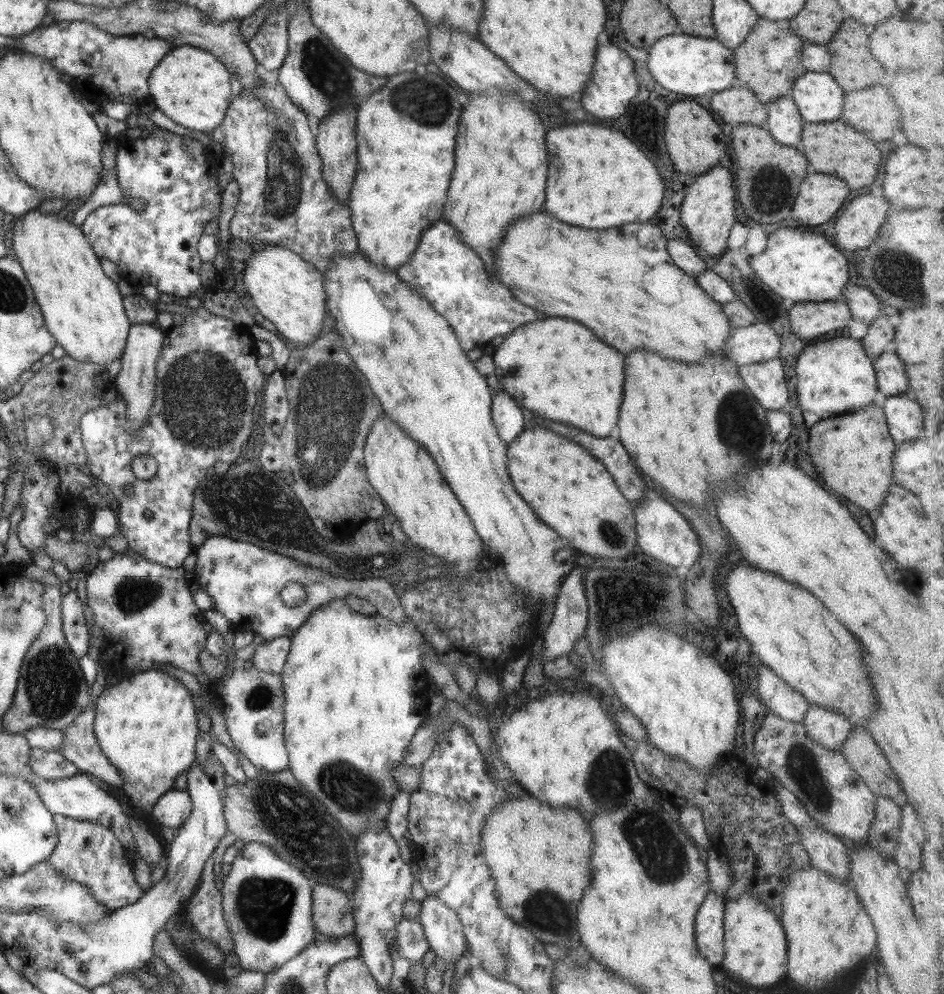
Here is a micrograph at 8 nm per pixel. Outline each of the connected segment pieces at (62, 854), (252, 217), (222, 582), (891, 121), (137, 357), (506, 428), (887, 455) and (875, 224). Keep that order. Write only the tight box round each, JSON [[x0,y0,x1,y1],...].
[[46,814,143,911],[149,79,357,275],[193,536,407,640],[841,86,899,140],[114,323,164,433],[490,388,523,444],[809,403,893,510],[833,196,887,250]]

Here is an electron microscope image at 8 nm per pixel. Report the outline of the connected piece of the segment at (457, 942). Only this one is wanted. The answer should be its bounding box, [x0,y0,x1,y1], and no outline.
[417,894,466,973]

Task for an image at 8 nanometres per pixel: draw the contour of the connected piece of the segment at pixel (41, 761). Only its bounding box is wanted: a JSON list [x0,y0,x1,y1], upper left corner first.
[28,748,78,780]

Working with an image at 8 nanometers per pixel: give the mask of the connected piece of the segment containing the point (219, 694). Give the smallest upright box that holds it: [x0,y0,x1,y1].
[208,665,288,772]

